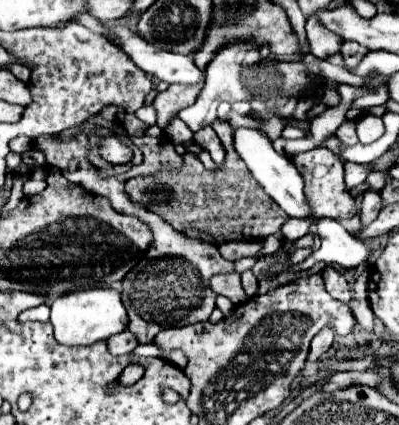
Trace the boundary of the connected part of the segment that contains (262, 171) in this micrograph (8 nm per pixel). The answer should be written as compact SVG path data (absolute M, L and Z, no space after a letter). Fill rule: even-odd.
M235 127L233 129L233 149L245 161L247 169L257 179L257 183L263 187L263 191L287 215L295 215L295 217L307 217L309 215L309 207L307 207L305 197L303 197L303 177L301 177L301 173L295 169L293 161L289 161L285 155L281 155L273 149L273 141L263 131Z

